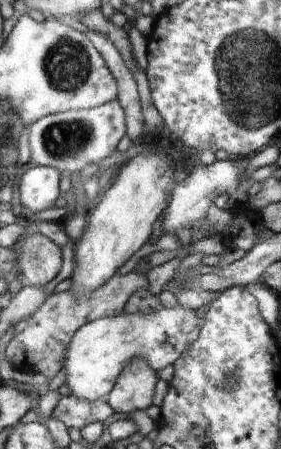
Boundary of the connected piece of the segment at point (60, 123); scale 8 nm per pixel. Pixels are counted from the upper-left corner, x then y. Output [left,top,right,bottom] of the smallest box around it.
[21,99,126,173]

